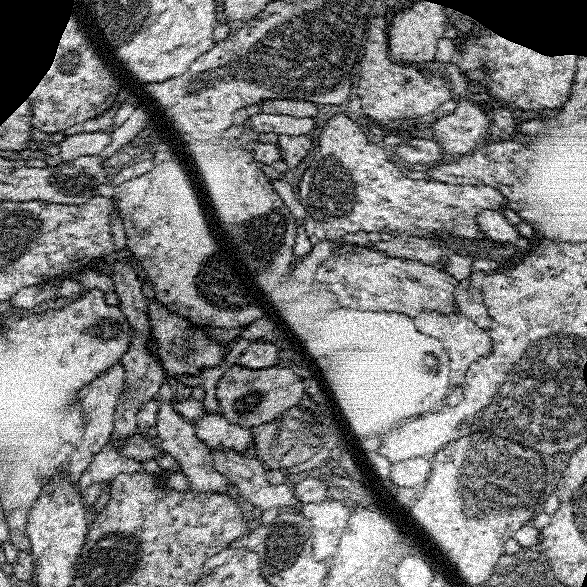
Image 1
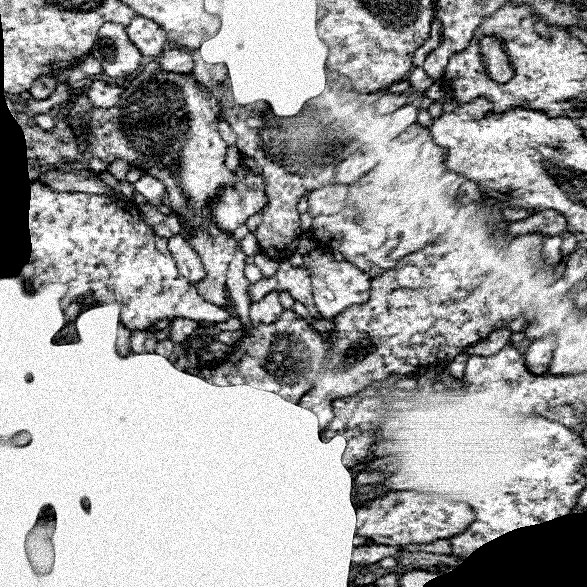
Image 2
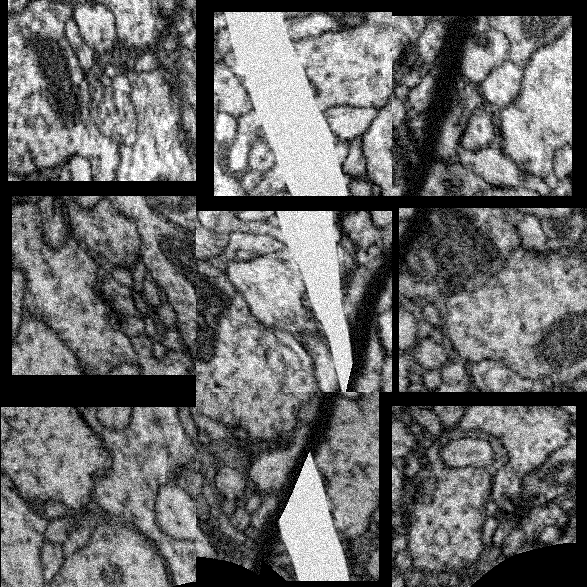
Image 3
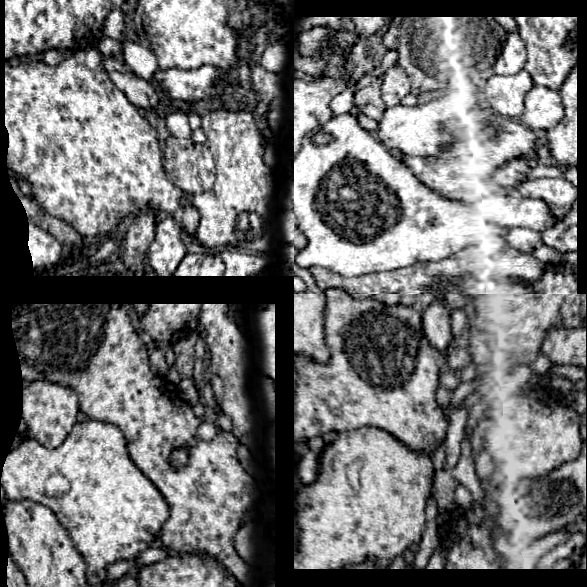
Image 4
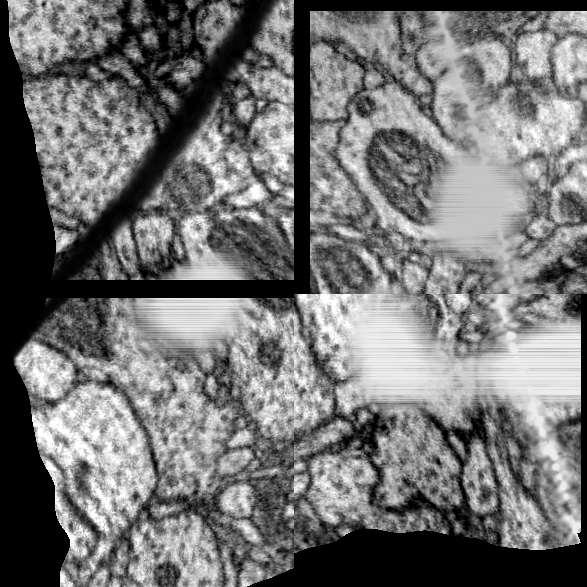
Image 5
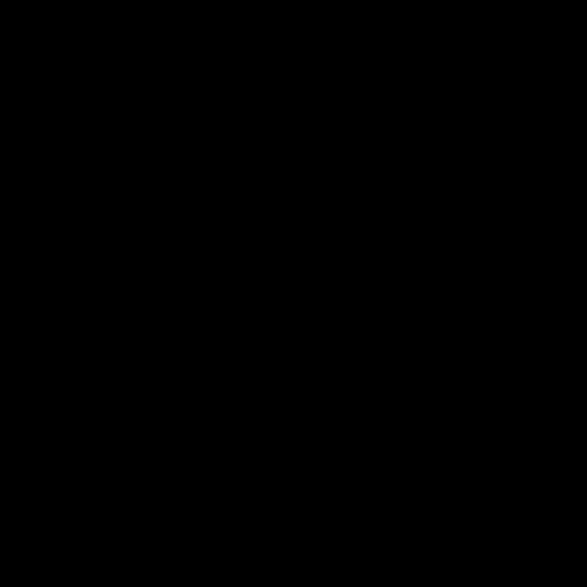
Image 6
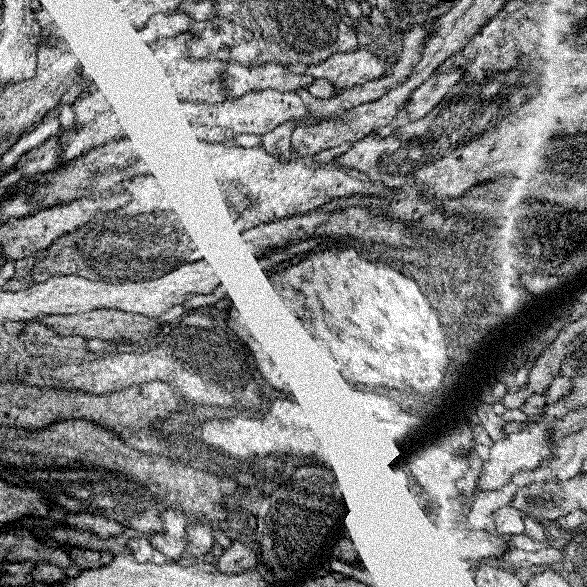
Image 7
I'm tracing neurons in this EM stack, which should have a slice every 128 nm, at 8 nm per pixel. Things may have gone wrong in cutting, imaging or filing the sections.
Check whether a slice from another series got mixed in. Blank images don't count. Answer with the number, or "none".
7

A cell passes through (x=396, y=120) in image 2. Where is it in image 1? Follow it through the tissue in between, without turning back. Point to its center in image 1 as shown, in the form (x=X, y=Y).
(x=219, y=436)

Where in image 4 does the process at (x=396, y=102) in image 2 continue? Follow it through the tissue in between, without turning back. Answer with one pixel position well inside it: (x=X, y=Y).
(x=458, y=358)

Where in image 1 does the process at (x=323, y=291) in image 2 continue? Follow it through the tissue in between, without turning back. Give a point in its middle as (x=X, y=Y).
(x=205, y=267)

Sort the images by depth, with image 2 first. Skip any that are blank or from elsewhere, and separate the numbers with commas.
2, 3, 4, 5, 1

